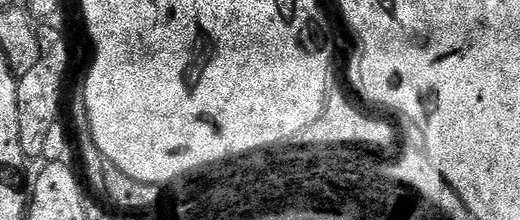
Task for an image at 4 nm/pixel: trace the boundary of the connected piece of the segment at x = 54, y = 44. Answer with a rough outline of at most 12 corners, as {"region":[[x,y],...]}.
{"region":[[40,28],[40,57],[18,77],[18,138],[43,157],[60,117],[68,44]]}

